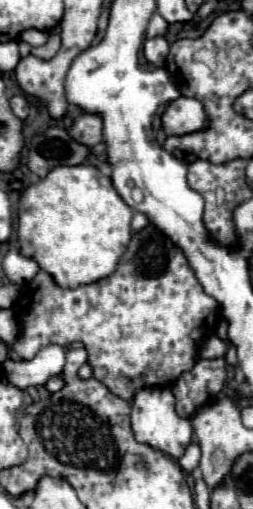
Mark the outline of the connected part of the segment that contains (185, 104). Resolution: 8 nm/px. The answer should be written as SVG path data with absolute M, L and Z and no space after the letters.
M179 97L167 105L161 115L161 123L167 135L187 135L207 127L207 115L201 101Z

